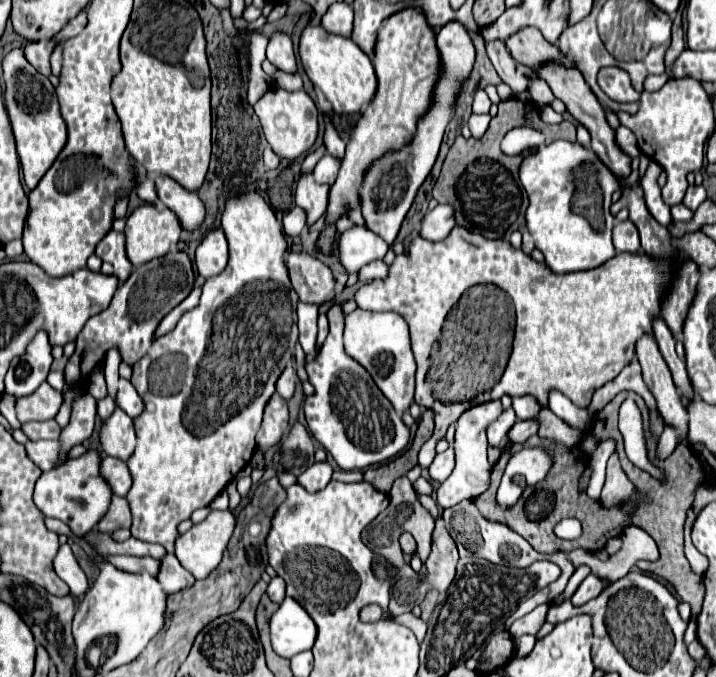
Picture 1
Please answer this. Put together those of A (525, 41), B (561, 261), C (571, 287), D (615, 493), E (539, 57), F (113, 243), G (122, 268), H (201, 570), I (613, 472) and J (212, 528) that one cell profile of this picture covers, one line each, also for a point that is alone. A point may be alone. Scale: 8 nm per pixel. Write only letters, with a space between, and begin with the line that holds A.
A E
B
C
D I
F G
H J

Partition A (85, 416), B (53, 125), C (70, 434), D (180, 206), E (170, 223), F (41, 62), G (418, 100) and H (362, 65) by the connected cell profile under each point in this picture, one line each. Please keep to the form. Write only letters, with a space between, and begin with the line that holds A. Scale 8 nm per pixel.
A C
B
D
E
F
G
H

